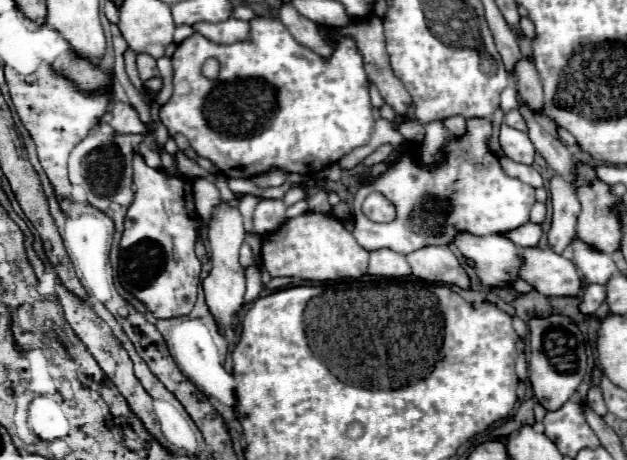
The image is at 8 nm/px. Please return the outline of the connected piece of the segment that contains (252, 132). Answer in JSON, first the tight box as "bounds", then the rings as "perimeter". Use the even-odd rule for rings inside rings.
{"bounds":[160,18,374,178],"perimeter":[[[254,18],[250,22],[250,38],[236,44],[214,44],[202,34],[186,38],[172,56],[174,66],[174,94],[166,106],[160,108],[160,120],[170,134],[184,134],[198,156],[208,158],[228,178],[252,178],[270,170],[272,166],[284,172],[298,172],[314,176],[326,166],[338,162],[350,150],[364,146],[370,140],[374,118],[368,96],[368,78],[364,60],[358,52],[356,40],[338,34],[328,26],[318,26],[322,38],[332,46],[332,56],[322,58],[310,48],[298,44],[278,18]],[[208,58],[220,62],[216,80],[206,80],[200,74]]]}

